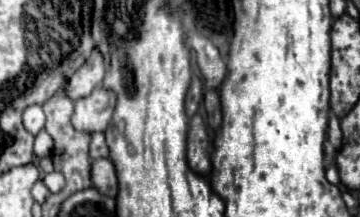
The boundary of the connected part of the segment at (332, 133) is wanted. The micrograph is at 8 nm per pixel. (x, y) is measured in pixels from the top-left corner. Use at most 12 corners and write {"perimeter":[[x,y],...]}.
{"perimeter":[[331,116],[327,140],[333,150],[339,152],[341,128],[339,118]]}

